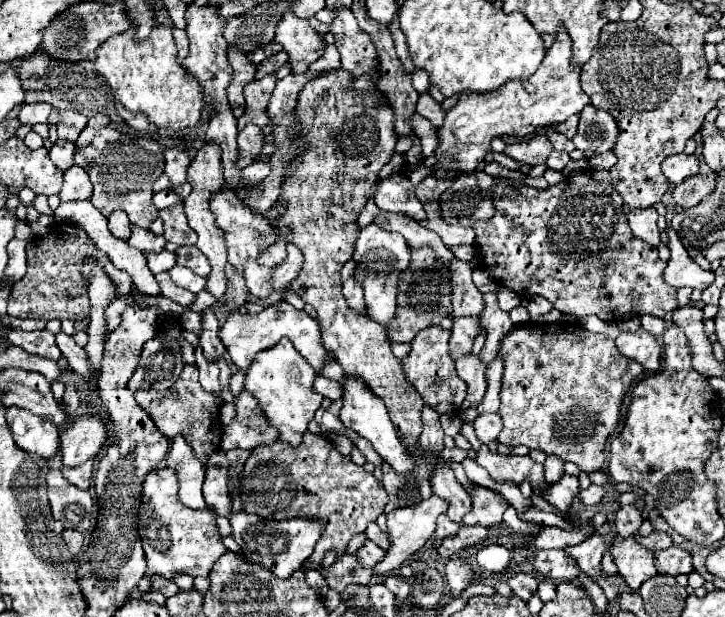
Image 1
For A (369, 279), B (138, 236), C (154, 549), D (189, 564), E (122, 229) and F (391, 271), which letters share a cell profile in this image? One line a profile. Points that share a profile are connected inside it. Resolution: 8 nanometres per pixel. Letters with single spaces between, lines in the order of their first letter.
A F
B
C D
E

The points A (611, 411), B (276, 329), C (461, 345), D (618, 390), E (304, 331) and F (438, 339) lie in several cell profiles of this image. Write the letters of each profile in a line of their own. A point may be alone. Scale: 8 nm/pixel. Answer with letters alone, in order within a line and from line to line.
A D
B E
C
F

